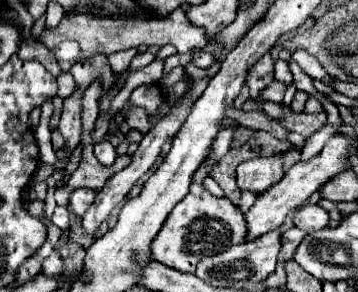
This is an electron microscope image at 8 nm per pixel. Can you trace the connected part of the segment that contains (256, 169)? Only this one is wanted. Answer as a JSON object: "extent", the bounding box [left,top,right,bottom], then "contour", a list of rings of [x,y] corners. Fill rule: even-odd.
{"extent":[237,155,283,195],"contour":[[[271,155],[269,159],[255,157],[237,167],[237,187],[239,191],[251,191],[255,195],[265,193],[269,185],[275,185],[283,177],[281,167],[283,155]]]}

